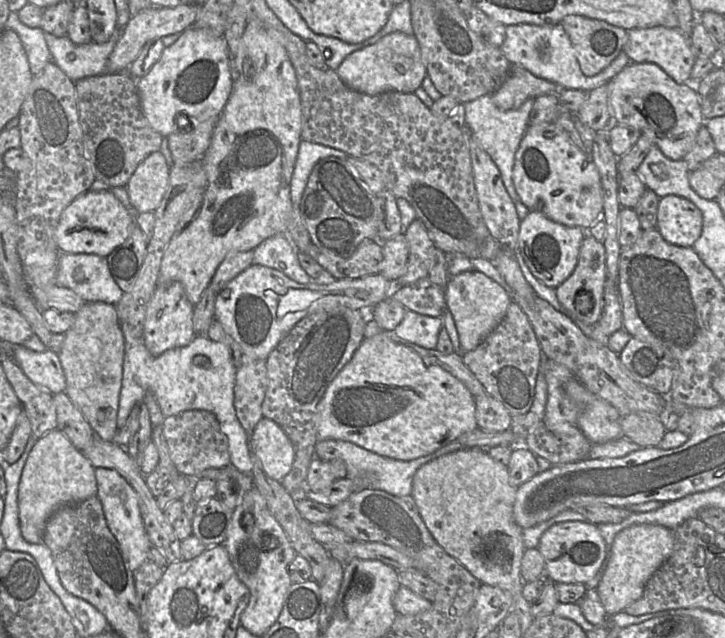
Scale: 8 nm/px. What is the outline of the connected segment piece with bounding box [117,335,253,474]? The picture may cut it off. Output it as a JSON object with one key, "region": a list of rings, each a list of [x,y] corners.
{"region":[[[196,335],[188,345],[166,350],[159,356],[153,356],[143,341],[125,342],[117,427],[126,424],[131,410],[143,403],[147,391],[155,395],[165,418],[190,410],[209,411],[216,416],[227,437],[231,465],[242,473],[252,474],[249,433],[240,424],[234,407],[236,369],[226,347],[205,335]]]}

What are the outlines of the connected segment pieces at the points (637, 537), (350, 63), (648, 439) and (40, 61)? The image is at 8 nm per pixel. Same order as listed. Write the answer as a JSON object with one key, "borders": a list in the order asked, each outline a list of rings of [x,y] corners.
{"borders":[[[[657,524],[631,525],[615,535],[610,561],[596,588],[608,616],[623,611],[642,596],[647,581],[671,555],[673,546],[673,530]]],[[[402,32],[390,33],[375,44],[351,53],[336,73],[346,86],[369,96],[385,92],[414,93],[427,75],[417,39]]],[[[638,411],[620,418],[622,437],[641,447],[657,446],[666,431],[658,415]]],[[[10,12],[6,28],[15,31],[20,37],[33,76],[41,71],[47,63],[53,61],[45,40],[45,32],[41,27],[30,28],[19,20],[17,12]]]]}

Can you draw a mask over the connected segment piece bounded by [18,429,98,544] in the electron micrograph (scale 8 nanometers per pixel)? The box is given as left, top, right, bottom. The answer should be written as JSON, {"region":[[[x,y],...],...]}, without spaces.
{"region":[[[59,430],[47,432],[36,440],[23,468],[18,486],[18,510],[23,538],[42,543],[45,526],[59,508],[80,503],[97,495],[95,467]]]}

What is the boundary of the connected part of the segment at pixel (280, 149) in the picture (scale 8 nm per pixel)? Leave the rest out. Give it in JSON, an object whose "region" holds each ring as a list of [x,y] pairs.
{"region":[[[248,20],[244,35],[239,41],[234,64],[235,72],[231,94],[222,113],[216,121],[210,145],[205,154],[201,157],[204,164],[207,183],[203,188],[202,195],[196,197],[192,202],[192,205],[178,222],[176,230],[163,255],[158,278],[158,284],[180,282],[183,285],[188,300],[194,306],[200,301],[204,290],[210,285],[216,269],[229,253],[253,251],[265,239],[276,234],[284,234],[287,231],[287,225],[293,206],[290,199],[290,183],[300,142],[302,140],[302,109],[295,69],[286,49],[277,40],[270,36],[270,34],[257,21],[252,20]]]}

